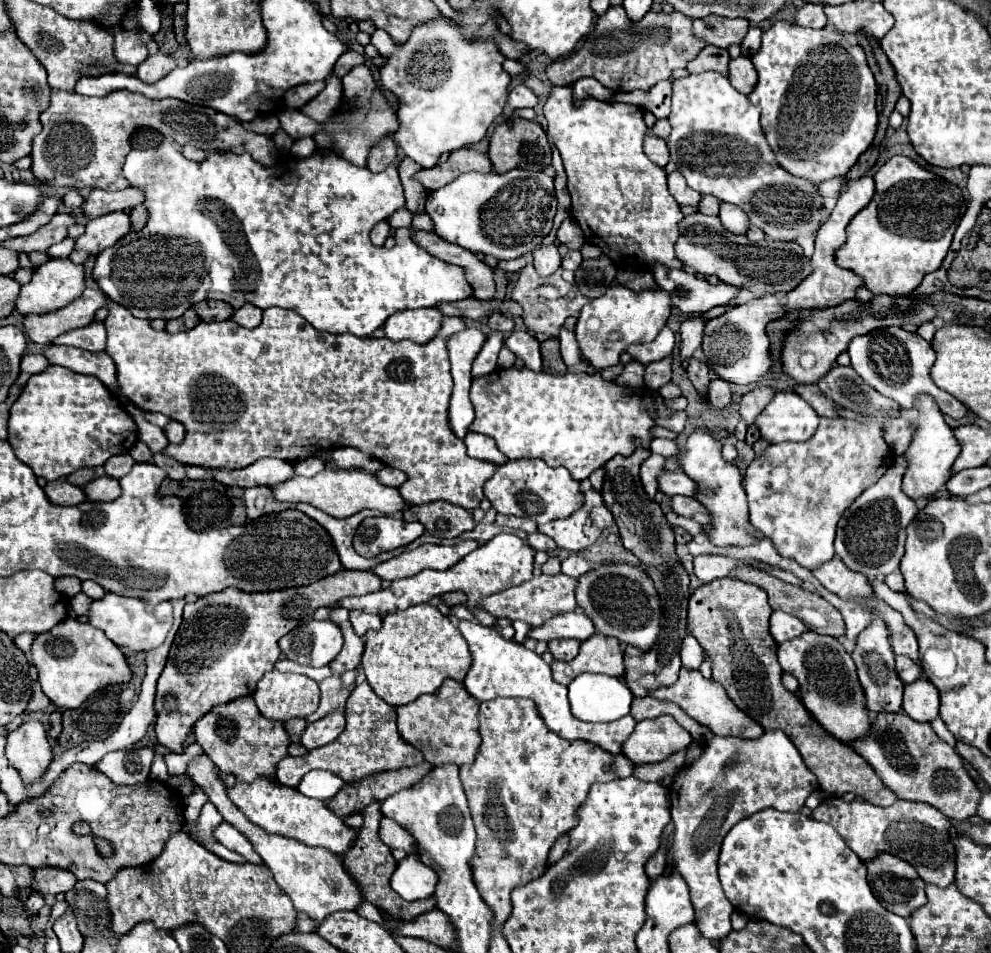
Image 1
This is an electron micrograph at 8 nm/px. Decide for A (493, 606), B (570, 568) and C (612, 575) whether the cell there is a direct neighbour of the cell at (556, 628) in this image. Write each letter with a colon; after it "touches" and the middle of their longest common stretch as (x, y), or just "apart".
A: touches (553, 617)
B: apart
C: touches (589, 618)

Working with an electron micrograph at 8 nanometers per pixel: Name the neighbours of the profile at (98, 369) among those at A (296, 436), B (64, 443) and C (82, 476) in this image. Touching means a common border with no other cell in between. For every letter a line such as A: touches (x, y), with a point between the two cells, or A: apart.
A: touches (114, 367)
B: touches (84, 373)
C: apart

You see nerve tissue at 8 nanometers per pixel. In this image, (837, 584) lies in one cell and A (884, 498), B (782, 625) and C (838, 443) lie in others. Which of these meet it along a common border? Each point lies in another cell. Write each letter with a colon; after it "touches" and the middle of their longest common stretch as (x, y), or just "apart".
A: touches (851, 568)
B: apart
C: touches (823, 563)

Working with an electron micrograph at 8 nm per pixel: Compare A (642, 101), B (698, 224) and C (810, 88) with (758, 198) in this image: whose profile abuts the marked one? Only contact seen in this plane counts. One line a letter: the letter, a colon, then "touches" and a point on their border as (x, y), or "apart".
A: touches (670, 98)
B: touches (782, 240)
C: touches (771, 148)

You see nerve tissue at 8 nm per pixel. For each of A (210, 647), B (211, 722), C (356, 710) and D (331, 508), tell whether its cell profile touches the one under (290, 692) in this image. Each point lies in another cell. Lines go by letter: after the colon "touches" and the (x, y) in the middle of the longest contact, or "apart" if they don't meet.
A: touches (261, 677)
B: touches (262, 713)
C: apart
D: apart

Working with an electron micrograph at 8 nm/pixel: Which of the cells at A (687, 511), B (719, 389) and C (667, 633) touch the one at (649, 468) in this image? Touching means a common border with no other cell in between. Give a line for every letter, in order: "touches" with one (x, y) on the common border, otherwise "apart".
A: apart
B: apart
C: touches (640, 479)

